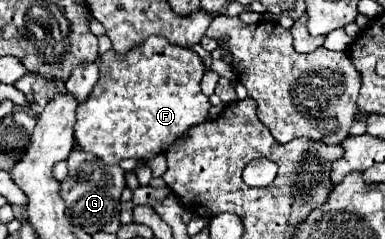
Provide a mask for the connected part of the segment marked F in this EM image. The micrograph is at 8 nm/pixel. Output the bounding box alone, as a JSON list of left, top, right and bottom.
[75,36,209,164]

